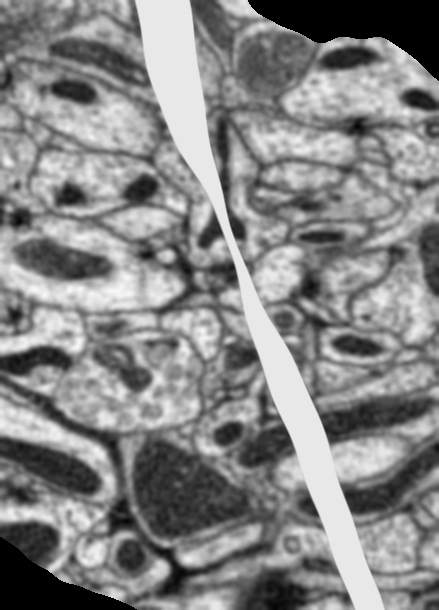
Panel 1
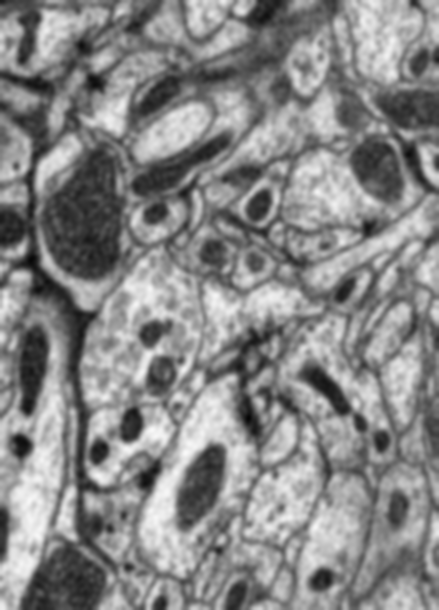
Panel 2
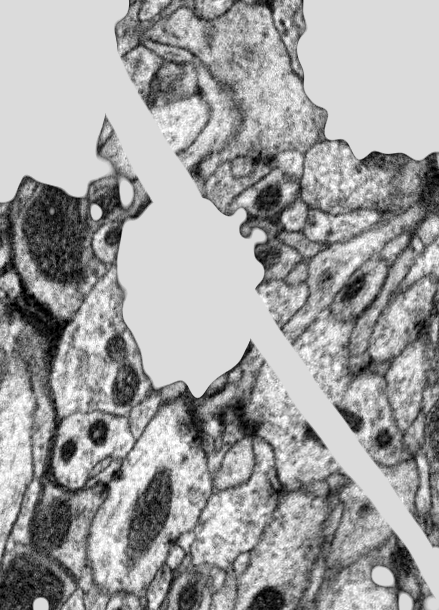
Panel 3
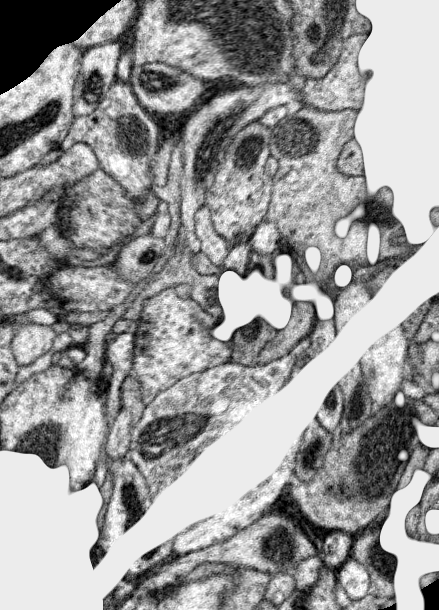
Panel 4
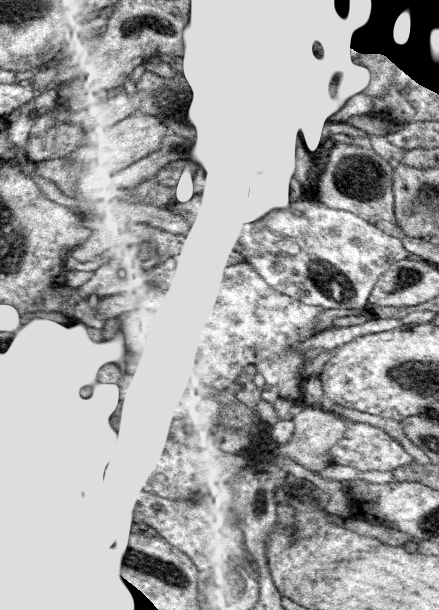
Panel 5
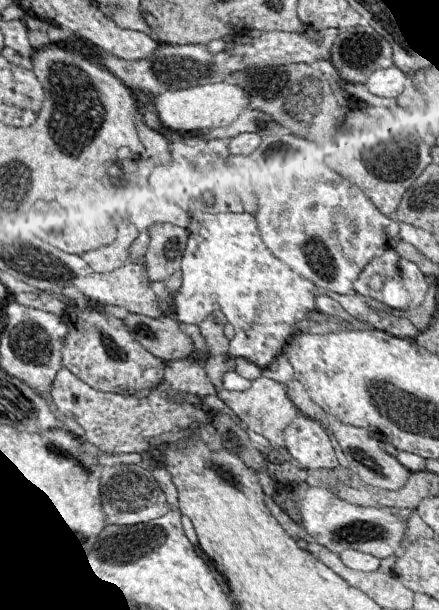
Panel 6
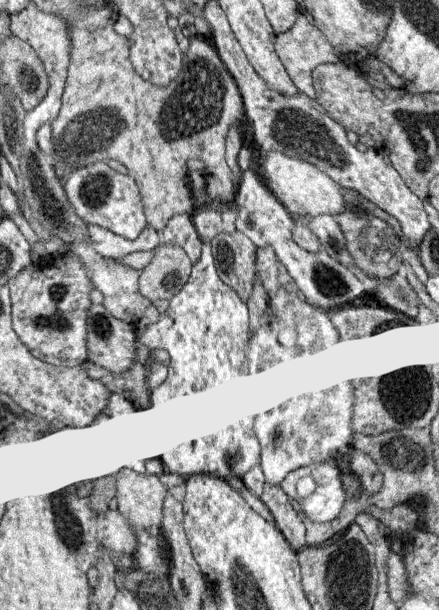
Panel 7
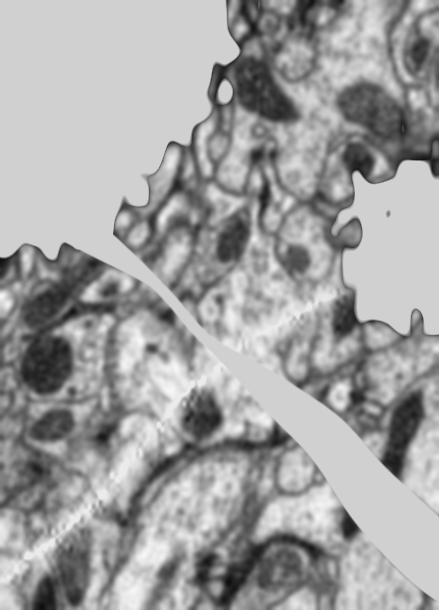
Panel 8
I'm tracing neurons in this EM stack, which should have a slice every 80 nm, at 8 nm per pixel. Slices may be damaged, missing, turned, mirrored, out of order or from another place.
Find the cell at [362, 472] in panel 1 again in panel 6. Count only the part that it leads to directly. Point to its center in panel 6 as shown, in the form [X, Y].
[191, 111]

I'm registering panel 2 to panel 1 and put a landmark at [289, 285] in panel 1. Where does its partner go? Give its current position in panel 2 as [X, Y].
[292, 276]

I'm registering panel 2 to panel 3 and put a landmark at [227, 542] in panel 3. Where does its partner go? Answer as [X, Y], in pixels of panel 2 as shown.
[278, 523]

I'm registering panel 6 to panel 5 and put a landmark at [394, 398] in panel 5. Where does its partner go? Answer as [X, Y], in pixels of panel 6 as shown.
[350, 409]

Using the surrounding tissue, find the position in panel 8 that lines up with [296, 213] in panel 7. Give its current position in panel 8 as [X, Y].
[155, 202]

